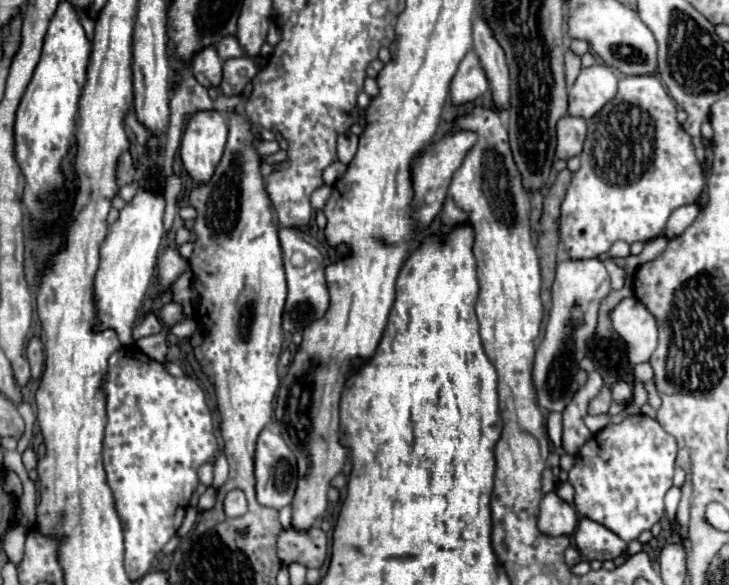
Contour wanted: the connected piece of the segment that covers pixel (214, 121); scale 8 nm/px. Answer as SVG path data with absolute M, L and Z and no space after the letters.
M218 110L190 116L180 144L180 158L194 182L208 182L212 178L224 154L226 138L228 120Z

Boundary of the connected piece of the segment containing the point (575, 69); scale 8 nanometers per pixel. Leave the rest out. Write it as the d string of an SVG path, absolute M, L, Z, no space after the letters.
M570 48L566 50L566 86L570 88L576 80L576 76L580 74L582 70L582 62L580 62L580 56L574 54Z

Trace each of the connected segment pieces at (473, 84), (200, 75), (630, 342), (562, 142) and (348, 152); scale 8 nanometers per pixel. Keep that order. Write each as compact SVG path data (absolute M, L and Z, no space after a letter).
M470 50L464 56L464 60L460 62L460 68L452 80L450 98L454 104L464 104L464 102L476 100L486 90L490 90L488 76L486 76L476 52Z
M212 46L200 50L192 58L192 72L194 72L196 80L200 84L204 84L206 88L208 86L216 86L218 88L218 84L222 80L222 60L220 60L218 52Z
M624 298L610 312L612 328L620 334L628 348L628 362L642 364L648 362L656 350L658 324L654 316L636 298Z
M564 116L558 120L558 158L572 158L582 152L582 144L586 138L586 120L580 116Z
M344 132L338 136L338 160L348 164L358 148L358 136L354 136L352 132Z

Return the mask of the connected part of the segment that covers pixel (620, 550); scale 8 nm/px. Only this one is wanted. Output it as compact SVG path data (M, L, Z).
M588 518L580 520L574 534L574 542L578 550L584 554L584 558L588 560L592 558L614 560L628 550L628 542L624 542L620 536L616 536L602 524Z

